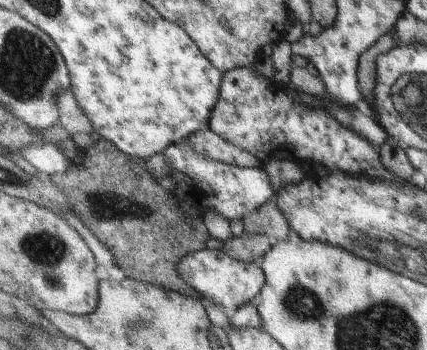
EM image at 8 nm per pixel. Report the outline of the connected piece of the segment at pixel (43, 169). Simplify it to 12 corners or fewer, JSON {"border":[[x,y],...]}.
{"border":[[55,144],[30,145],[21,154],[41,174],[65,174],[69,159]]}

